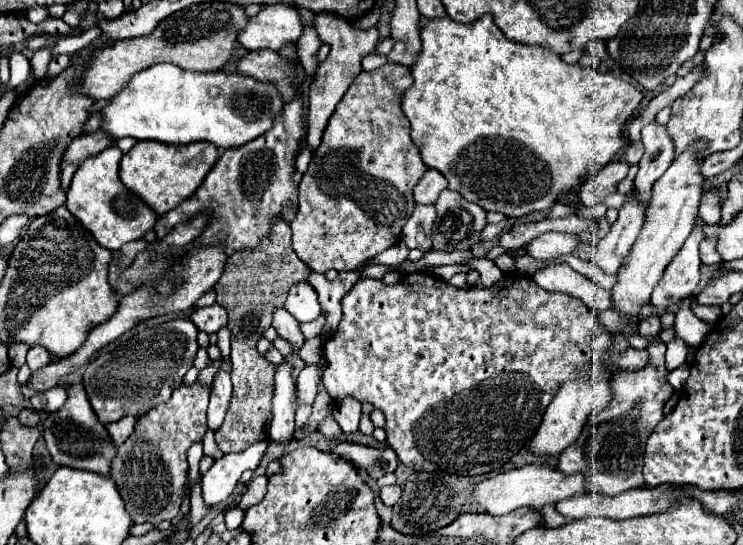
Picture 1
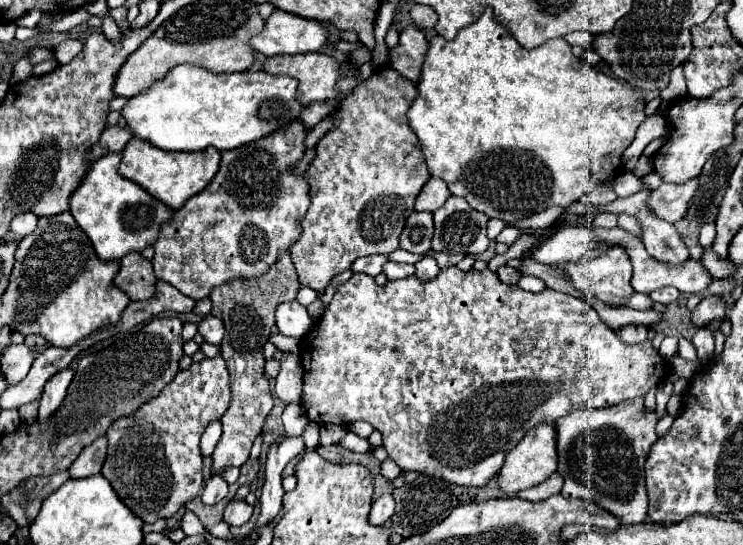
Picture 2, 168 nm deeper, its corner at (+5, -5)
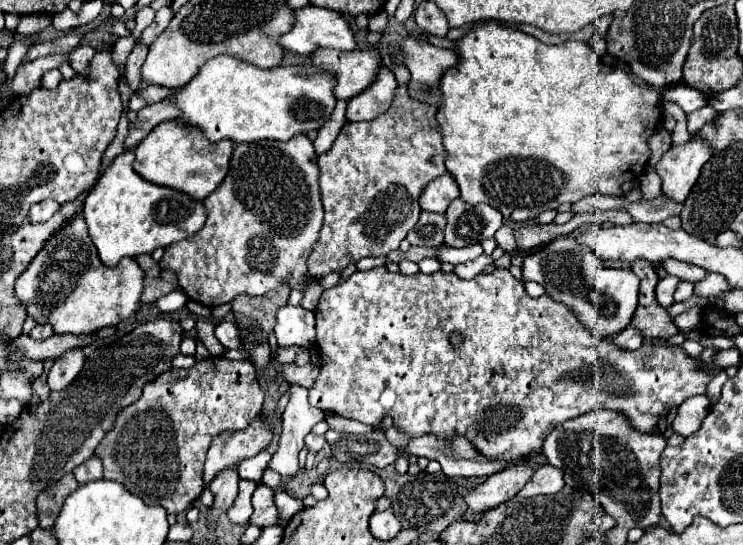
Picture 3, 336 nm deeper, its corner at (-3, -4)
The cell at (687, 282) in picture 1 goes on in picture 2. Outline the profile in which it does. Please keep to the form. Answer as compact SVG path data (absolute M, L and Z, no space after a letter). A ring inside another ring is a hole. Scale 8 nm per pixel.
M665 286L661 290L653 290L651 294L651 300L653 302L659 302L659 304L671 304L671 302L677 302L681 292L679 290L673 290L673 286Z

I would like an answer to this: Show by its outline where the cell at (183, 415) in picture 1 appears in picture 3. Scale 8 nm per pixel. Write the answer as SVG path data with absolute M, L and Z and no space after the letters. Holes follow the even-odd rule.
M209 357L197 361L191 369L169 369L157 381L145 385L143 395L129 407L121 409L115 427L103 437L95 449L95 457L103 463L103 479L119 481L127 491L139 495L147 505L161 505L167 513L181 513L203 491L203 463L207 449L221 431L245 429L263 409L263 389L255 365L249 361L231 361L225 357Z

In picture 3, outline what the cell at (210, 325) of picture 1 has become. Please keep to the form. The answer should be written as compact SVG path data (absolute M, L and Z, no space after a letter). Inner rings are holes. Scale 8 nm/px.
M221 321L215 327L215 335L217 335L217 339L221 341L221 345L225 349L239 349L241 347L241 339L239 339L239 331L237 331L237 325L235 323Z

